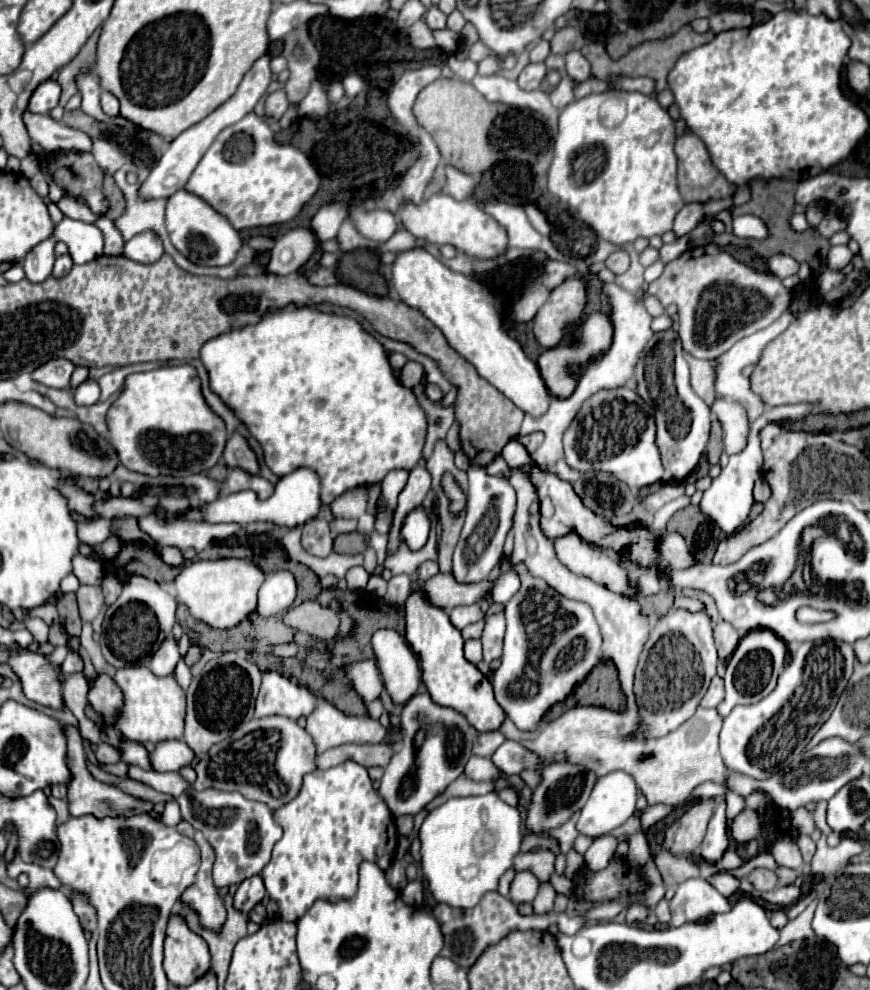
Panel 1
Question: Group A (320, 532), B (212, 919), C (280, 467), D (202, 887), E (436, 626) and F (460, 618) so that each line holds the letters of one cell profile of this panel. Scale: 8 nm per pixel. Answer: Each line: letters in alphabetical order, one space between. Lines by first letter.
A
B D
C
E
F

